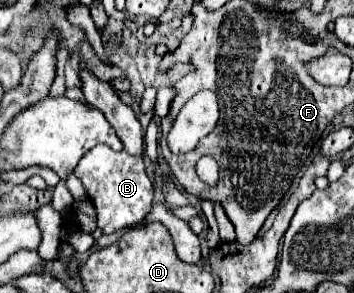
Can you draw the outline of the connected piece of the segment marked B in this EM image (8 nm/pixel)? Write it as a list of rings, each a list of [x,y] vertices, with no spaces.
[[[98,145],[96,149],[92,149],[90,159],[80,161],[74,175],[84,183],[90,201],[94,201],[98,227],[104,231],[104,235],[142,223],[142,219],[148,215],[148,209],[152,207],[154,189],[152,181],[146,175],[142,157],[124,151],[112,151],[106,145]]]

